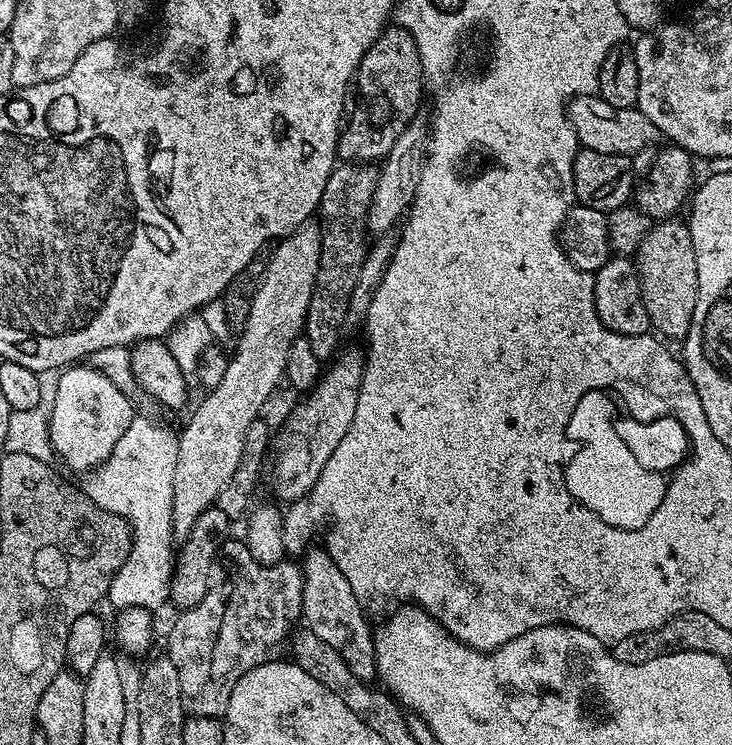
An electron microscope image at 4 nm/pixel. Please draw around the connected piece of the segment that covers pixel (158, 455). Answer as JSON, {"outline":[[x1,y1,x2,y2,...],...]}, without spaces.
{"outline":[[135,418,131,422,113,452,87,473,88,481,82,484,83,491,99,508,120,516,132,532,132,549,114,574,106,597,107,603,112,603,116,610,162,607,170,596,174,567,174,544,172,548,173,537,169,532,174,502,174,466,180,446,176,442,154,442,153,429,148,429,141,420]]}

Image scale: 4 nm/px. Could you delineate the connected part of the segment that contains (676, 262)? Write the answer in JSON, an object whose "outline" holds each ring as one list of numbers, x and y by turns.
{"outline":[[680,218,653,223,648,228,646,238,642,238,642,246,638,246,634,263,640,275,649,325,653,329,657,328,655,331,664,338,686,335,688,327,694,324,698,290,698,262,687,223]]}

